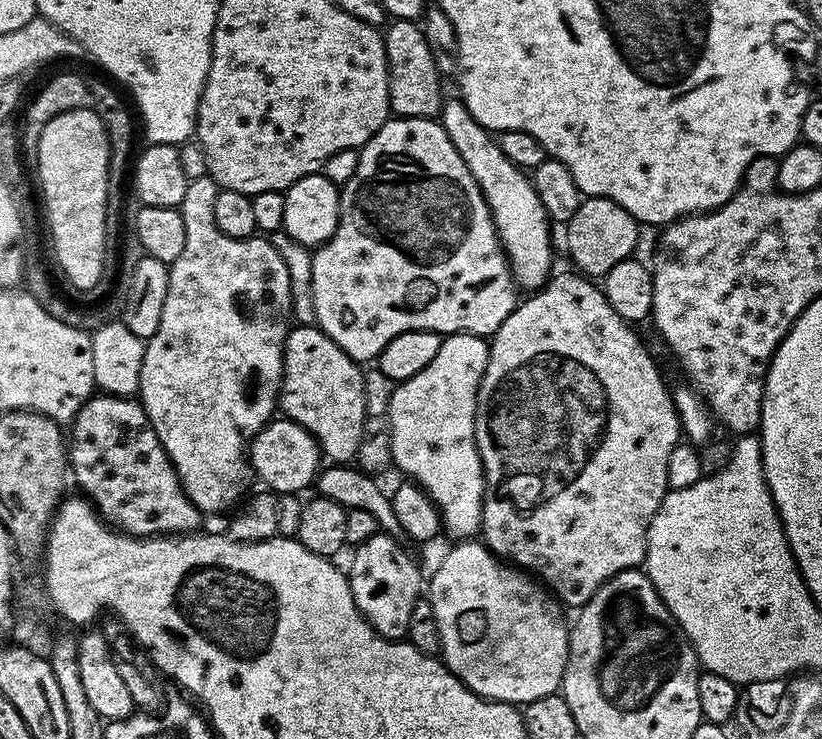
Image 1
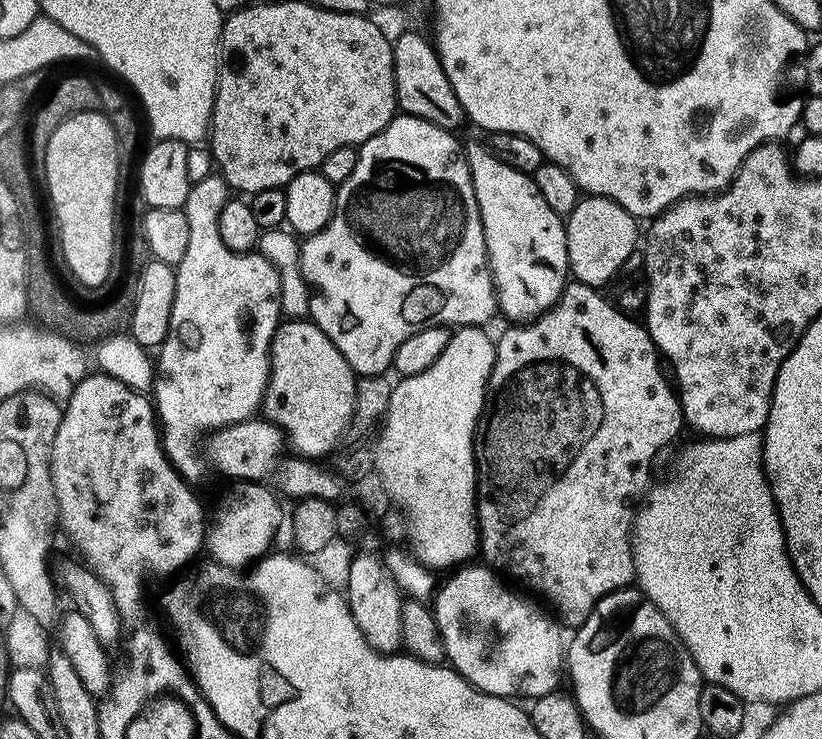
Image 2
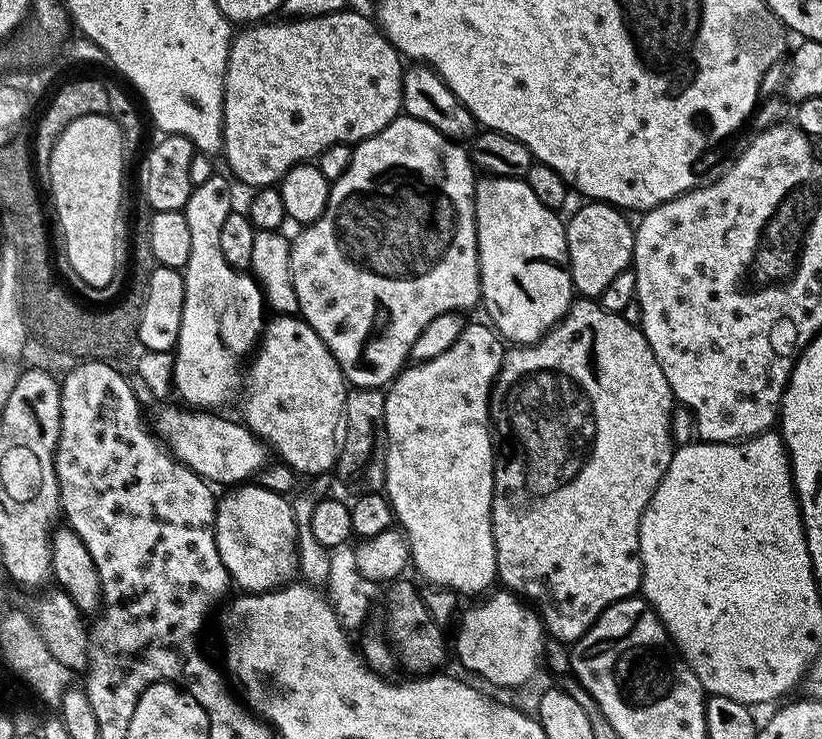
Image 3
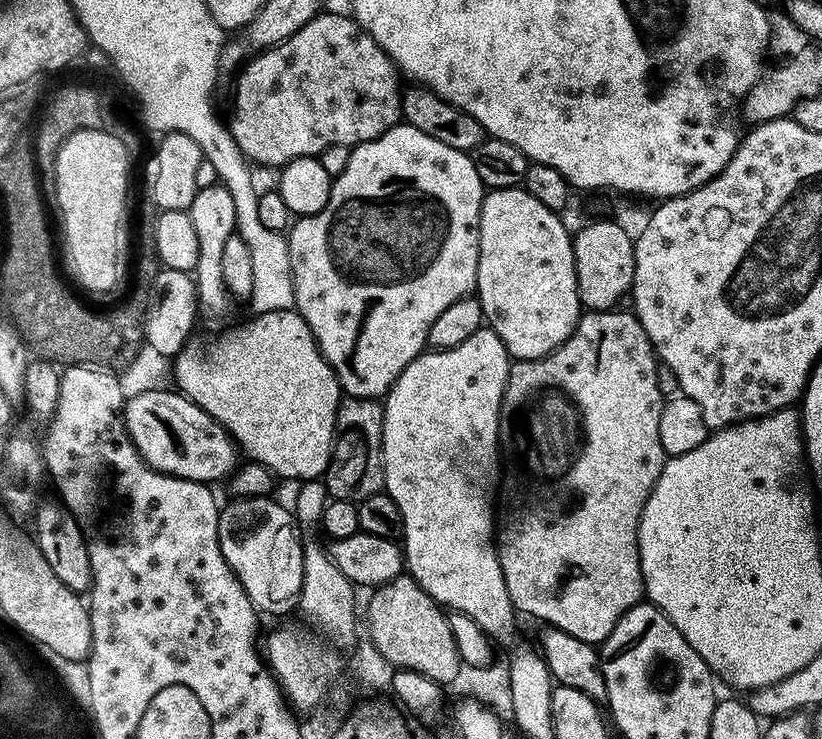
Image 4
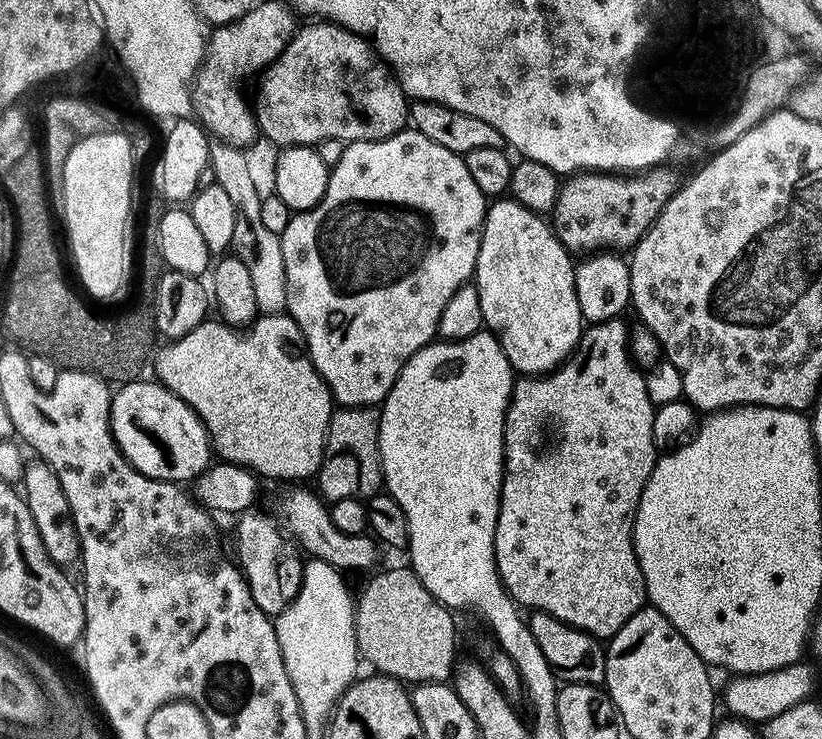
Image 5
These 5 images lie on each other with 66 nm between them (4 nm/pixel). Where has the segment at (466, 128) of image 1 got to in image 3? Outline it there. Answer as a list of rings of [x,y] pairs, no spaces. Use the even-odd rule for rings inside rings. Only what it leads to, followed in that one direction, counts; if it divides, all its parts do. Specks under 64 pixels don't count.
[[[491,174],[477,179],[475,222],[482,306],[486,308],[495,331],[516,346],[535,344],[547,335],[567,315],[574,302],[567,229],[563,219],[557,216],[553,209],[542,205],[525,179]]]

